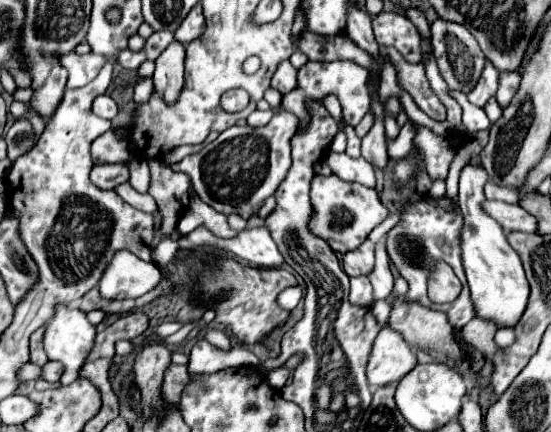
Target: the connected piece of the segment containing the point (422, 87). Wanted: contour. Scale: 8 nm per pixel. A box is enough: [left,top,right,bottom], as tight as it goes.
[378,47,446,121]

